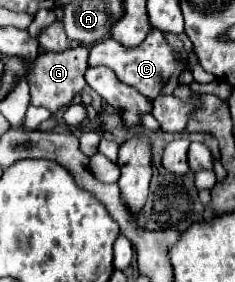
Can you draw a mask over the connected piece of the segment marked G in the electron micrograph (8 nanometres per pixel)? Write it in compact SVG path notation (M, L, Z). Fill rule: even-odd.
M77 46L63 52L41 52L35 60L23 60L29 72L31 104L43 106L53 114L69 106L73 98L79 96L81 90L87 86L83 80L83 74L87 70L87 54L89 54L89 46Z

